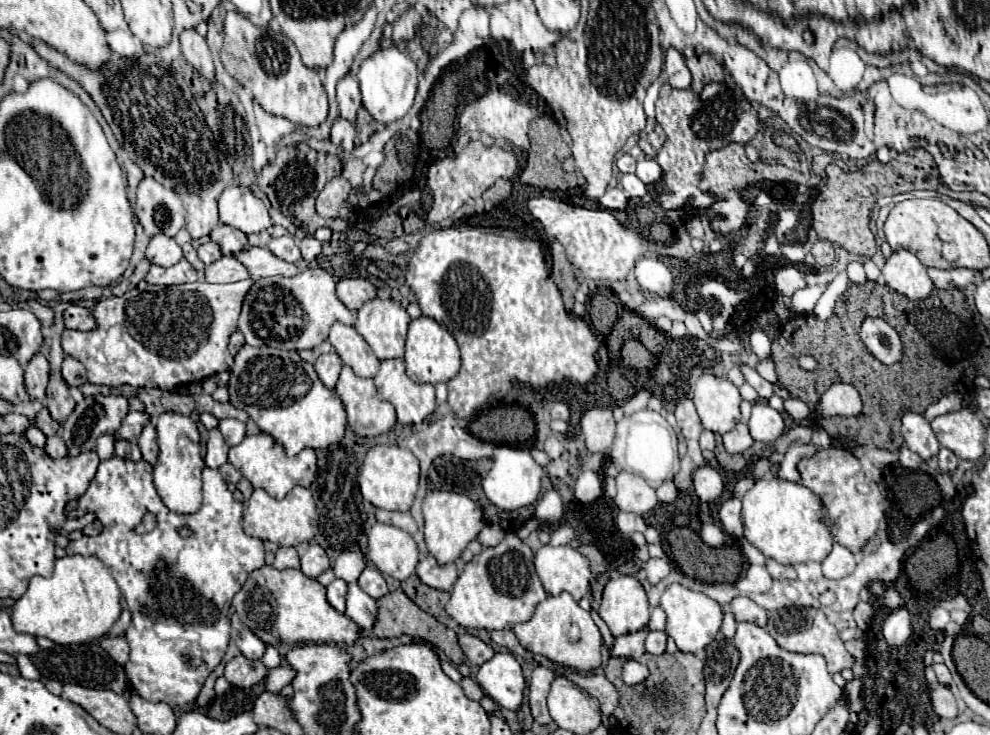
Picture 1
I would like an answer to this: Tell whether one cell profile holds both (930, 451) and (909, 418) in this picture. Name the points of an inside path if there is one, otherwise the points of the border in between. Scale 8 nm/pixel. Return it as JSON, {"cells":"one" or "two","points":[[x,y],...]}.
{"cells":"one","points":[[928,453],[915,433]]}

